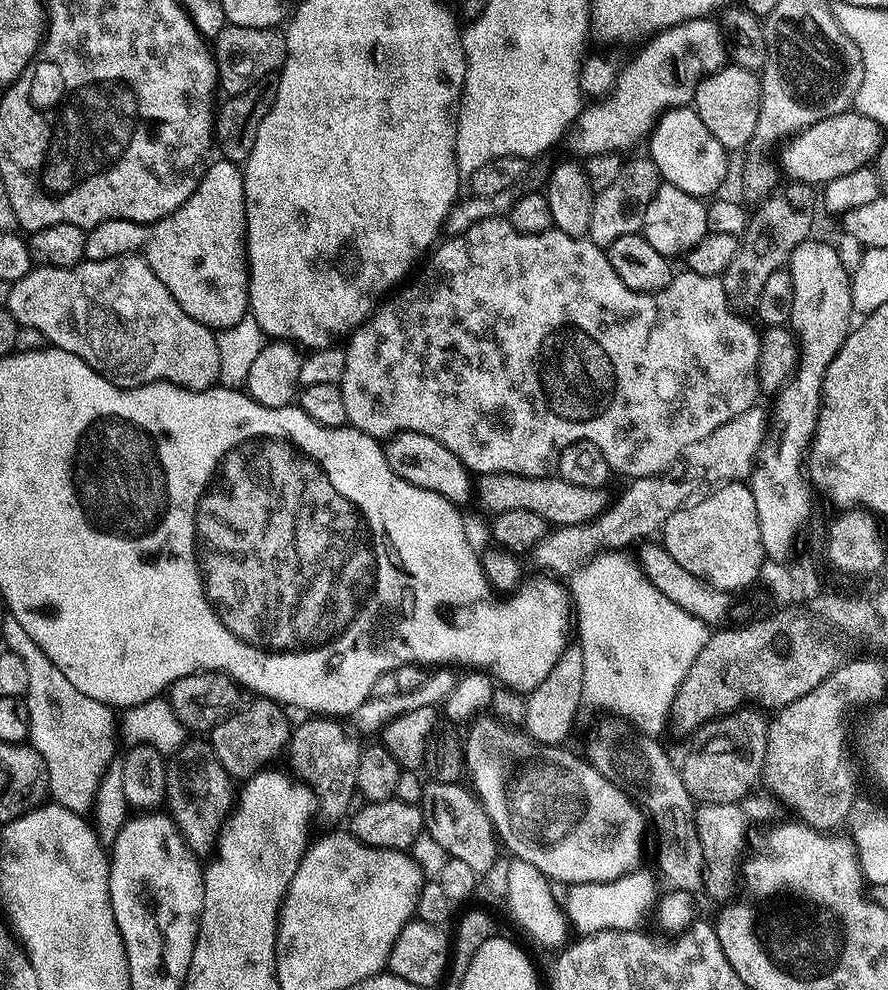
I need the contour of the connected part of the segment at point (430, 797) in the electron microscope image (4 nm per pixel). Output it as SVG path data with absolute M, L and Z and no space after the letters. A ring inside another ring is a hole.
M425 783L419 806L424 816L424 831L430 834L430 838L434 838L434 842L438 842L438 846L442 846L442 850L446 850L449 858L466 862L466 866L470 866L470 870L477 874L484 874L495 862L498 837L483 802L471 787L463 783Z

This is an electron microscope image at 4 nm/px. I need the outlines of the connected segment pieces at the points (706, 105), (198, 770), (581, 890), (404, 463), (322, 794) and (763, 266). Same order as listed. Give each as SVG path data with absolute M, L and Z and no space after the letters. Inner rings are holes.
M725 66L714 74L704 77L696 88L694 107L698 118L702 118L706 130L722 142L722 146L729 150L735 148L747 149L752 143L754 126L758 126L760 113L760 78L757 73Z
M192 738L183 743L171 754L167 766L164 795L167 815L172 817L193 852L201 858L207 857L220 839L220 829L223 828L225 820L232 814L233 777L229 776L222 762L218 762L211 743L204 738Z
M645 870L628 872L627 875L601 884L567 884L553 883L552 890L557 899L566 901L567 918L577 933L591 934L594 932L609 932L618 930L627 932L635 929L643 918L646 908L657 901L656 880ZM568 896L568 902L566 900Z
M398 432L395 436L387 437L383 449L390 470L394 470L398 478L406 478L406 482L422 486L422 490L434 490L457 506L464 506L473 497L474 480L467 466L457 456L450 454L442 442L434 442L434 438L426 434Z
M323 714L304 721L293 727L288 737L286 757L291 775L300 783L308 785L318 801L318 812L328 820L340 820L349 815L350 798L356 793L358 762L362 751L361 745L352 741L353 733L343 728L341 721Z
M795 182L785 185L785 188L777 187L759 205L761 208L749 215L743 237L736 245L734 258L730 258L730 262L724 267L724 289L733 309L755 309L758 294L762 294L762 285L766 283L766 278L770 278L770 274L774 274L779 268L785 267L792 251L810 237L812 219L818 214L817 197L812 197L813 189L809 185Z

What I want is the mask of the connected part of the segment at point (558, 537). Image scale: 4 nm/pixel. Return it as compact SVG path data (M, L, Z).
M760 406L748 408L738 418L722 422L718 430L706 434L706 438L686 446L686 450L666 472L659 476L642 476L631 481L632 484L620 496L620 501L609 503L595 520L578 526L553 527L548 536L534 550L536 564L546 568L547 573L571 574L601 548L604 550L628 550L631 544L647 541L663 529L666 518L684 507L693 498L715 490L721 484L744 482L752 475L752 467L760 443L764 440L766 412Z

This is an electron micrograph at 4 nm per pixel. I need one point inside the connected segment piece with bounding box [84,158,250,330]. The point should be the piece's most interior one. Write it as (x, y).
(200, 251)

